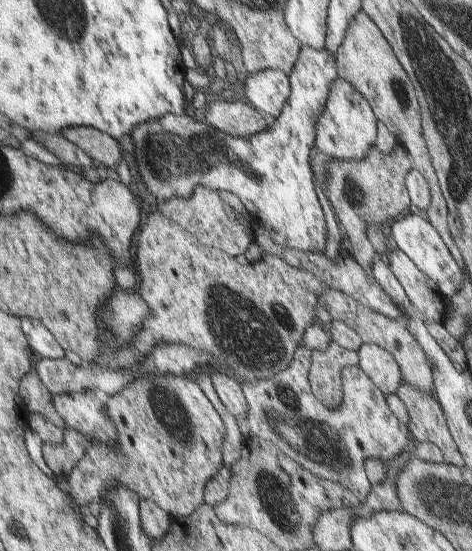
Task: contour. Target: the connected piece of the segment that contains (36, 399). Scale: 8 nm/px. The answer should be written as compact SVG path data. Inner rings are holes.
M33 358L34 367L32 371L23 379L20 385L21 395L27 404L29 413L40 413L48 418L50 422L63 424L60 413L56 410L52 399L50 399L49 388L41 381L37 371L37 363Z

